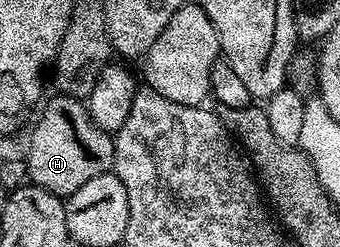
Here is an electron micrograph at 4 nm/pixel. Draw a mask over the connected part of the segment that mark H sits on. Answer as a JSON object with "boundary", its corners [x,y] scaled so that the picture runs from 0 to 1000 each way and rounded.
{"boundary":[[[159,377],[159,389],[141,401],[132,405],[135,437],[126,441],[124,470],[115,474],[112,502],[88,547],[88,599],[71,615],[76,700],[97,753],[141,765],[174,798],[203,798],[212,781],[224,781],[224,765],[235,765],[235,749],[271,733],[271,717],[309,709],[332,680],[335,547],[294,522],[282,490],[271,490],[265,445],[244,405],[215,401],[209,385],[179,377]]]}

